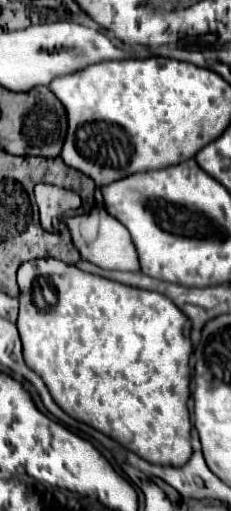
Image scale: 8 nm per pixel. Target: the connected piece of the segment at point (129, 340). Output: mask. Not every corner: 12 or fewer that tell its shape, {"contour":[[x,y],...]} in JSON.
{"contour":[[56,258],[18,268],[24,360],[148,462],[190,446],[190,320]]}

